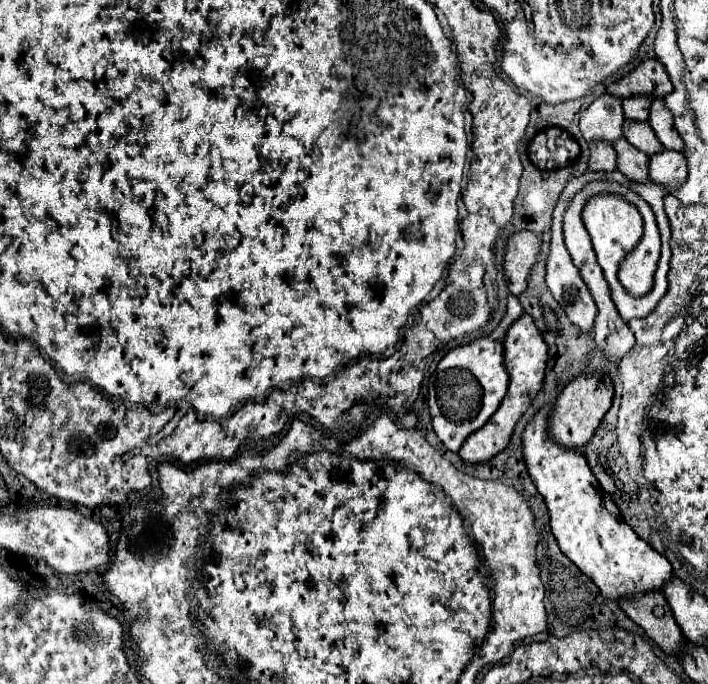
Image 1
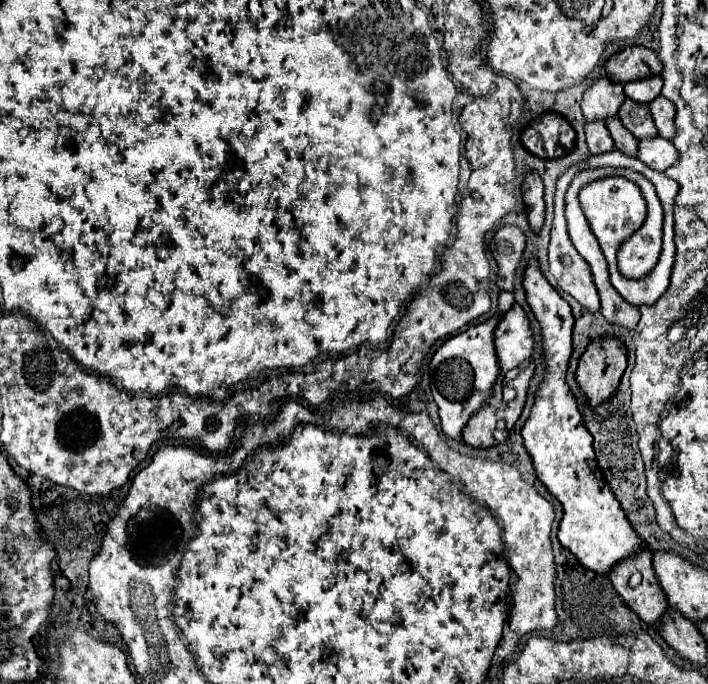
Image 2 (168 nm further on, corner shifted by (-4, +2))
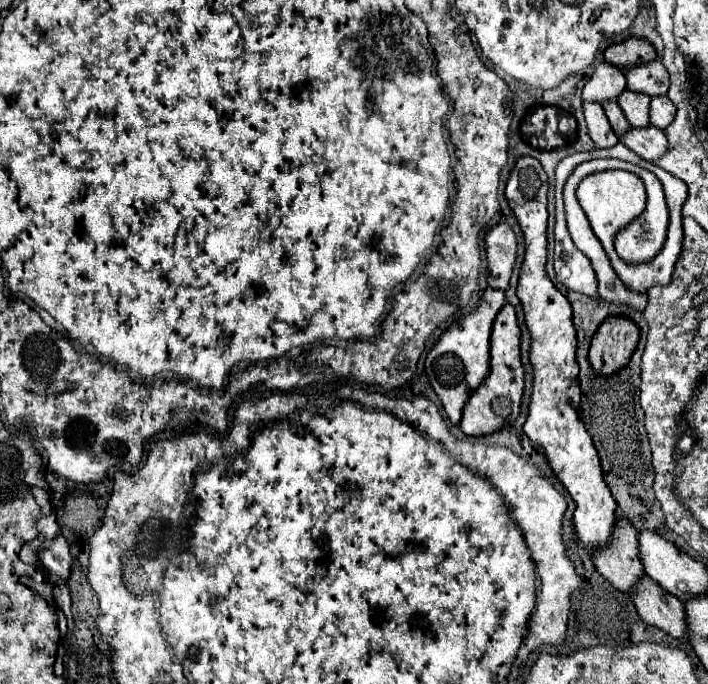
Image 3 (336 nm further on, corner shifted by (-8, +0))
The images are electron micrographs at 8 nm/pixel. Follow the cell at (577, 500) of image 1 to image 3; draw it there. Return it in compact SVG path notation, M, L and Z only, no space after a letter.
M522 156L510 172L504 194L522 228L526 248L516 290L530 332L530 364L534 370L534 384L524 432L534 444L544 448L550 468L576 502L574 528L582 544L592 552L594 548L606 546L610 542L616 520L616 500L612 498L602 478L596 448L592 444L592 438L588 438L588 432L580 418L576 330L572 326L572 308L568 298L552 284L544 268L548 220L546 192L548 182L542 164L532 156Z

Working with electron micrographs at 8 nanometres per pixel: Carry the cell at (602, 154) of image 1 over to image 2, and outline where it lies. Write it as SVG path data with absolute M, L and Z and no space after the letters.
M596 120L596 124L586 124L584 130L586 130L586 142L592 156L614 150L614 140L602 120Z

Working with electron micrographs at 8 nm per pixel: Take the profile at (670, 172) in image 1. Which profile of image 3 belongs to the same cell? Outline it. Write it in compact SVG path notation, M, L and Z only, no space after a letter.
M646 126L646 128L630 128L620 136L620 142L624 146L628 146L630 150L634 150L640 158L654 162L658 156L662 156L668 148L668 140L664 136L662 130L654 128L654 126Z

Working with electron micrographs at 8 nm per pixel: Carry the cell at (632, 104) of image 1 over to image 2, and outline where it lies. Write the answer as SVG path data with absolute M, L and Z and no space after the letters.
M660 76L628 82L624 86L626 96L634 102L640 102L640 104L650 104L660 94L660 90L662 90L662 78Z

